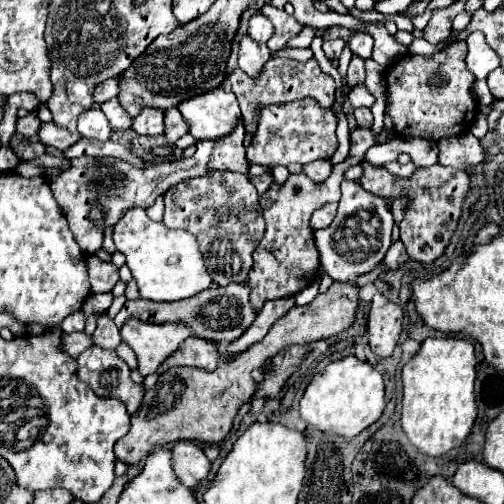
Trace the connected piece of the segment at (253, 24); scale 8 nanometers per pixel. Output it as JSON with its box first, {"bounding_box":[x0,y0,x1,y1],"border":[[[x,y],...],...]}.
{"bounding_box":[248,16,274,42],"border":[[[252,16],[248,22],[248,34],[256,40],[256,42],[266,42],[272,36],[274,28],[272,22],[266,16]]]}

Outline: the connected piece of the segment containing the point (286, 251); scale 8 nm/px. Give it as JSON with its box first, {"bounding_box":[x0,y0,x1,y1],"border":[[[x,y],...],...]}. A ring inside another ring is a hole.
{"bounding_box":[246,128,386,312],"border":[[[356,128],[350,134],[350,154],[344,162],[336,164],[336,170],[330,174],[330,178],[322,184],[312,182],[304,172],[290,174],[284,184],[272,182],[268,192],[260,196],[260,206],[264,210],[266,220],[266,232],[252,254],[254,264],[248,274],[246,284],[250,286],[250,304],[256,312],[262,310],[262,306],[268,300],[276,298],[290,298],[310,286],[316,280],[318,274],[318,250],[314,244],[314,230],[310,228],[310,216],[314,210],[322,208],[326,202],[338,202],[340,200],[340,182],[344,170],[348,170],[354,164],[362,162],[362,154],[368,146],[386,142],[386,132],[382,132],[378,138],[372,136],[368,128]]]}

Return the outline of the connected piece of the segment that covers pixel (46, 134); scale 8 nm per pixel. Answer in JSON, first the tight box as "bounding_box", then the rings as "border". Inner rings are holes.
{"bounding_box":[38,122,80,152],"border":[[[42,122],[40,128],[38,128],[38,140],[44,146],[54,146],[54,148],[58,148],[58,150],[64,152],[66,148],[70,148],[74,142],[80,140],[80,134],[78,132],[70,134],[64,128],[56,126],[54,122]]]}

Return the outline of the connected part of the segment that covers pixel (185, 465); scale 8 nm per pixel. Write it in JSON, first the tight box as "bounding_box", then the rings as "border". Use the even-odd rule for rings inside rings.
{"bounding_box":[172,442,210,490],"border":[[[176,442],[172,448],[172,470],[176,472],[180,484],[186,484],[186,488],[194,490],[200,480],[208,476],[210,462],[198,444]]]}

